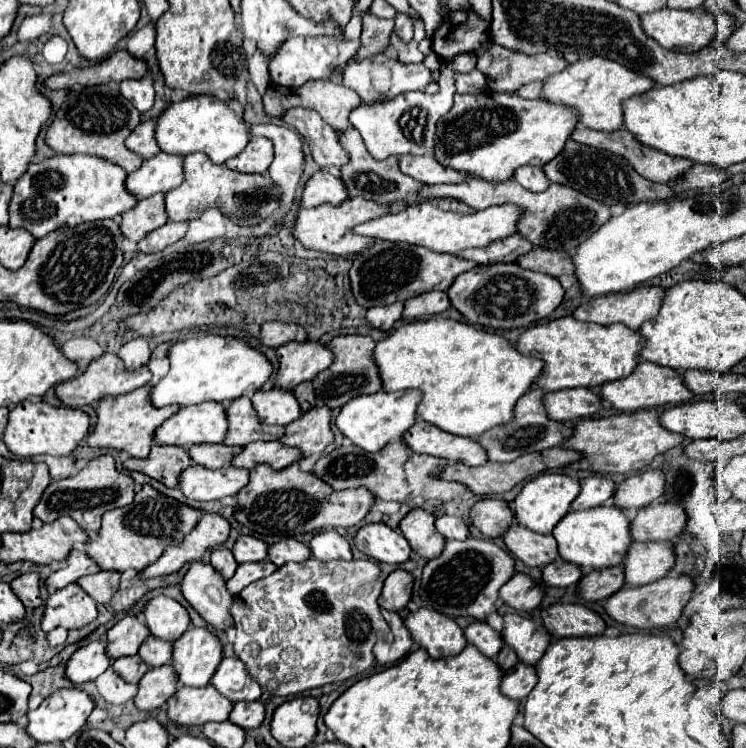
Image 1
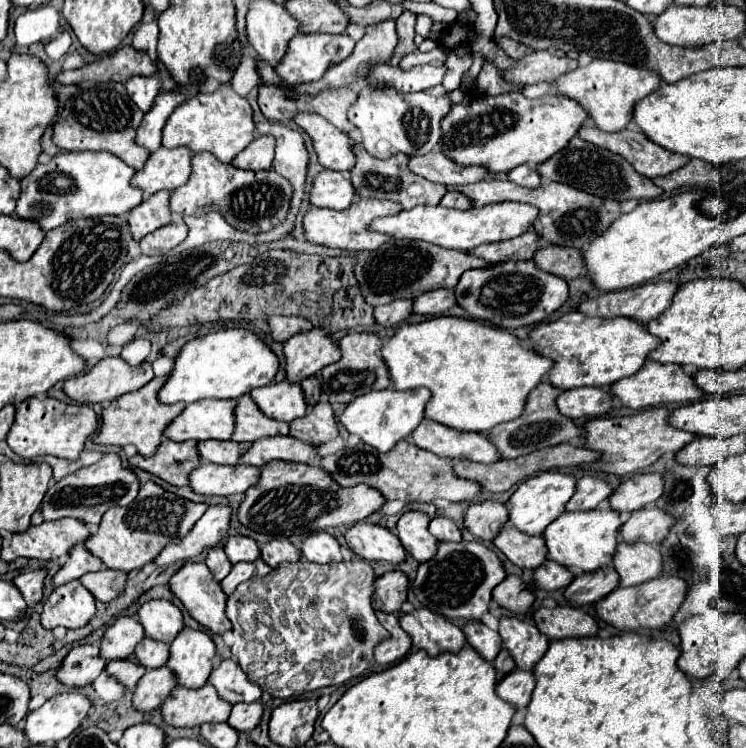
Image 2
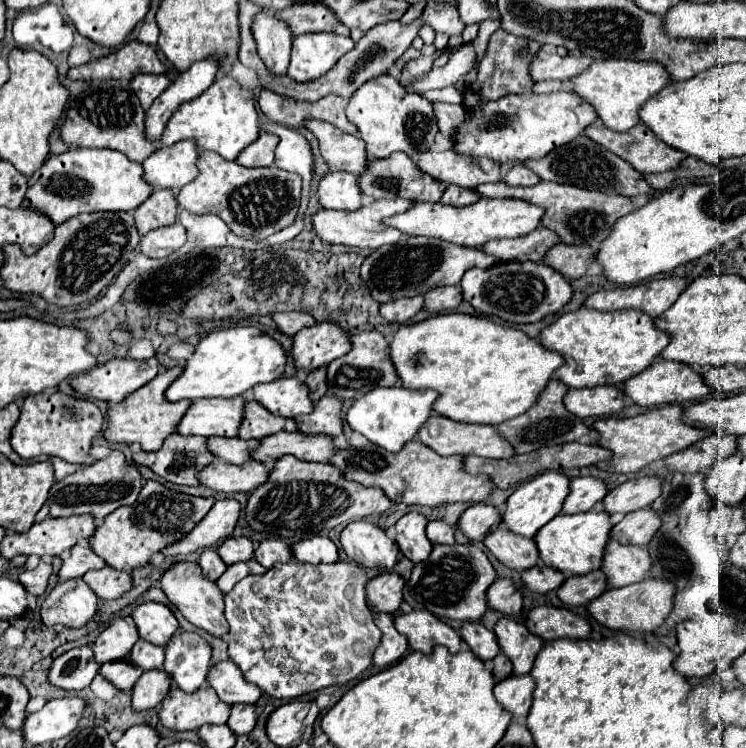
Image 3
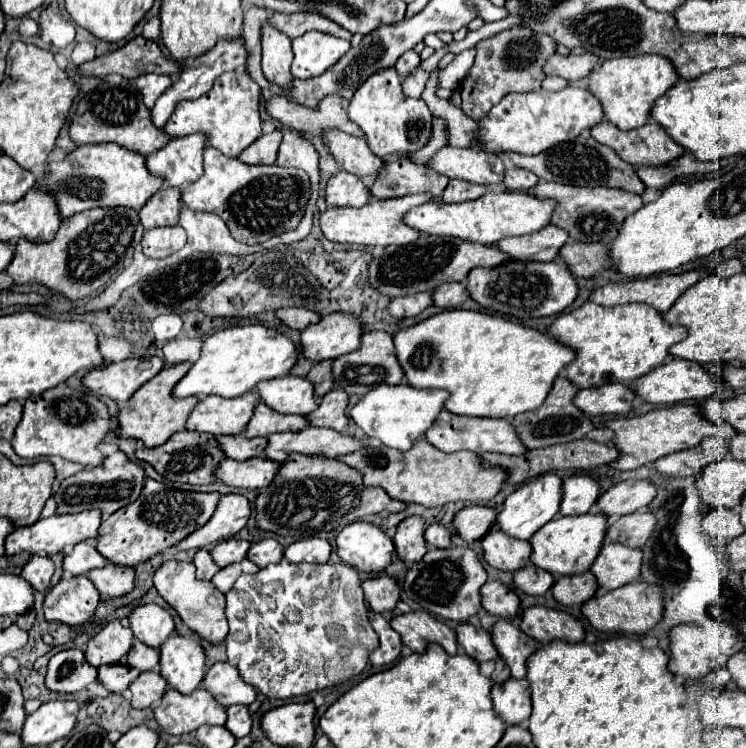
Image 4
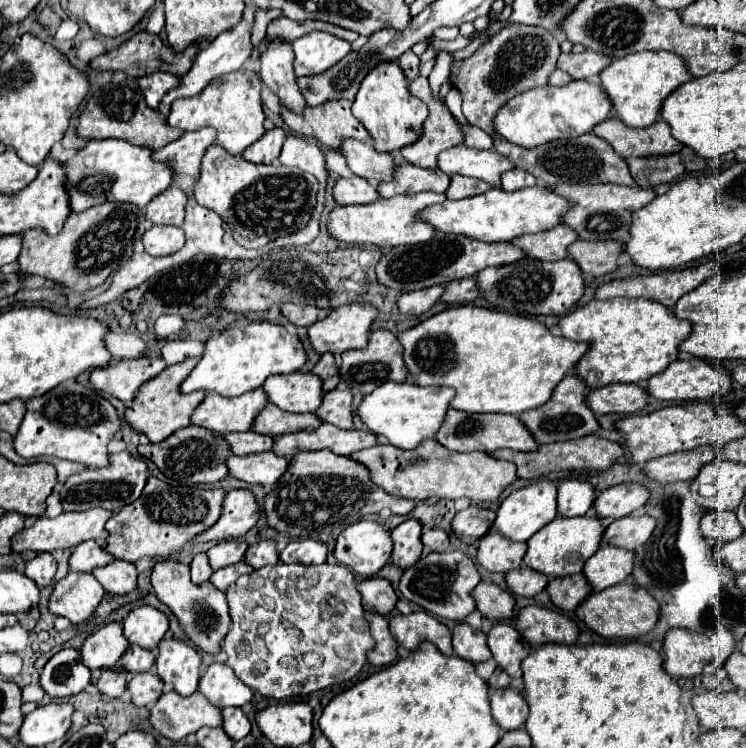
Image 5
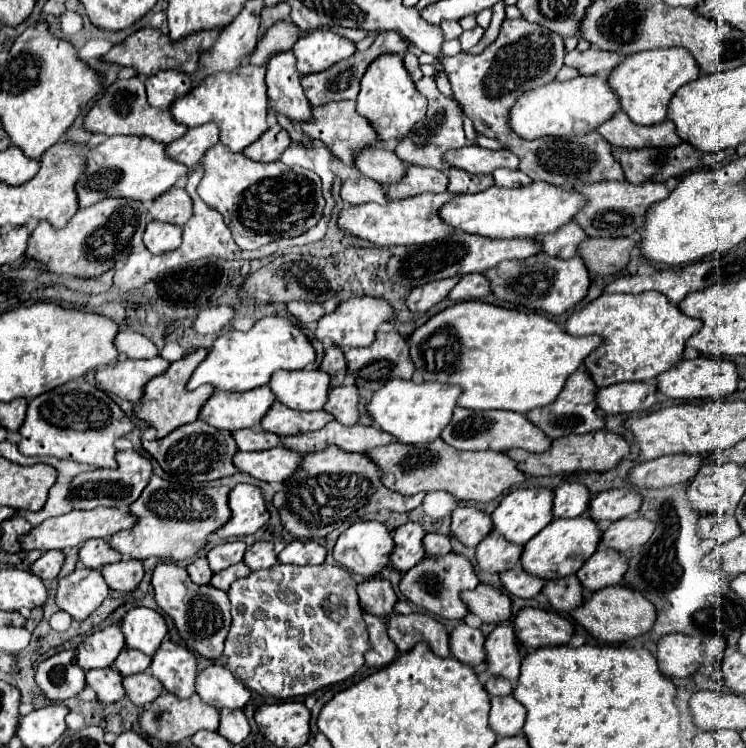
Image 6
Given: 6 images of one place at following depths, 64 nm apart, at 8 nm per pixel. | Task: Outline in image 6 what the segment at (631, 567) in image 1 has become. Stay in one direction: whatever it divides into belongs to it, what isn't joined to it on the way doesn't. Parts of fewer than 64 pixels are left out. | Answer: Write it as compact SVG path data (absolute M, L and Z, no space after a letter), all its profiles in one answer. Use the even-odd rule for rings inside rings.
M596 550L586 562L584 566L576 572L576 576L580 578L580 584L590 590L602 590L606 586L618 584L624 576L624 572L628 570L628 562L624 560L624 556L616 550Z

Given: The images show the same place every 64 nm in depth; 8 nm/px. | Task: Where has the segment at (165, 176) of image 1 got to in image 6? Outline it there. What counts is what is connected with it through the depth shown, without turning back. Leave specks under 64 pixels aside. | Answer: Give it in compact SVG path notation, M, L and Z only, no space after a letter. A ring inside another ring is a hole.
M210 122L188 130L182 138L168 144L166 152L170 154L170 158L186 164L192 170L198 164L198 160L206 154L206 150L218 144L218 140L220 140L220 128L214 122Z

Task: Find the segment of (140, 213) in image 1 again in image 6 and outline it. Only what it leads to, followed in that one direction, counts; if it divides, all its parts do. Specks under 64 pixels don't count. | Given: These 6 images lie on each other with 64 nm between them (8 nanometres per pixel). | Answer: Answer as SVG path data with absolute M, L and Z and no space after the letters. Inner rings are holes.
M172 188L164 192L160 198L156 198L154 206L150 208L152 218L160 222L170 222L170 224L186 224L192 214L194 214L194 204L190 194L184 188Z

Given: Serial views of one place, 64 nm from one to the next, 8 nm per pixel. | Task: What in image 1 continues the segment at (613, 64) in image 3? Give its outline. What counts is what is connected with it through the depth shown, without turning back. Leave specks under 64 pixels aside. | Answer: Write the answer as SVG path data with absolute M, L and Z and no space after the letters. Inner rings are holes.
M592 56L586 60L578 60L560 74L554 74L544 80L544 92L542 96L550 102L574 106L580 112L580 122L592 130L600 132L612 132L616 128L622 128L622 102L636 94L644 94L654 86L652 78L644 78L642 74L636 74L634 70L628 70L626 66L612 62L608 58Z

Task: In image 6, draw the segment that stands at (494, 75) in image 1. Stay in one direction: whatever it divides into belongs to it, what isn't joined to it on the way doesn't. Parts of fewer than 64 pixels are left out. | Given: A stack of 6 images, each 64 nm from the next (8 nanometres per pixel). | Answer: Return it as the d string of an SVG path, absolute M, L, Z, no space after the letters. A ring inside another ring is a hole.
M590 48L586 52L580 52L580 50L568 52L564 58L564 64L578 68L580 74L598 74L598 72L612 70L612 66L618 66L622 60L624 60L622 54L612 54L606 50Z

